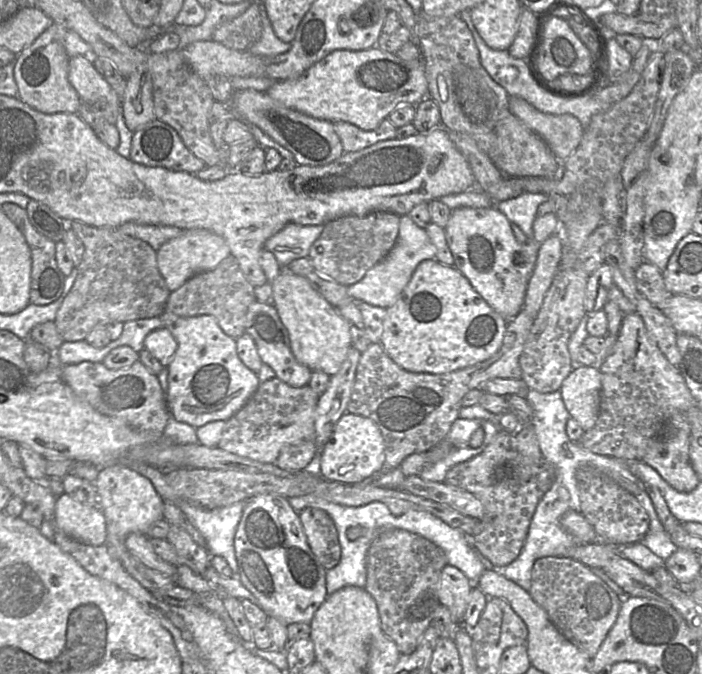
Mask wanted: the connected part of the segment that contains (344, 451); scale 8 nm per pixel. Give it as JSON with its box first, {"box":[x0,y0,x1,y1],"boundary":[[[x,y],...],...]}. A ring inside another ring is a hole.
{"box":[313,412,384,484],"boundary":[[[346,412],[335,424],[313,468],[328,481],[343,484],[367,482],[379,474],[383,455],[384,440],[375,422],[368,417]]]}

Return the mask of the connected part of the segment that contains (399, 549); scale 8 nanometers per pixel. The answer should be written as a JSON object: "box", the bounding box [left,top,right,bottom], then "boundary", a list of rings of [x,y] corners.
{"box":[364,529,447,654],"boundary":[[[388,529],[382,531],[371,543],[367,555],[366,555],[366,585],[364,589],[371,594],[371,596],[375,599],[380,622],[381,622],[381,629],[382,632],[389,637],[393,642],[395,642],[398,650],[401,654],[411,654],[415,651],[419,640],[421,639],[424,632],[427,630],[427,628],[430,626],[430,623],[433,618],[433,613],[435,609],[439,606],[440,601],[438,598],[438,590],[439,590],[439,581],[440,581],[440,575],[443,570],[443,568],[447,565],[447,557],[445,555],[445,552],[437,546],[435,543],[431,542],[430,540],[415,534],[411,533],[409,531],[406,531],[404,529]]]}

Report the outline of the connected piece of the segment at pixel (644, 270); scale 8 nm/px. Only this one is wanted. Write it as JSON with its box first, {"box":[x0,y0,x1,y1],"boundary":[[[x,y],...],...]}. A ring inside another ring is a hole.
{"box":[636,261,673,304],"boundary":[[[644,261],[636,270],[636,288],[652,304],[662,304],[673,294],[667,290],[662,271],[657,266]]]}

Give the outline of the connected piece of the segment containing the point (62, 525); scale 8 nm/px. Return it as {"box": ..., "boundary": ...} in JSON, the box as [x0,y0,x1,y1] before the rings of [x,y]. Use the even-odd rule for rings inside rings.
{"box":[54,492,106,546],"boundary":[[[66,492],[55,502],[54,523],[57,530],[91,546],[106,541],[105,516],[99,506],[84,504]]]}

